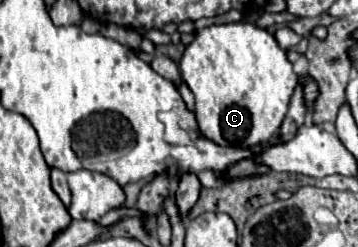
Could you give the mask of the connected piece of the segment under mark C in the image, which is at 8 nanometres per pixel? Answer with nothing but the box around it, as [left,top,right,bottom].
[177,23,299,145]

